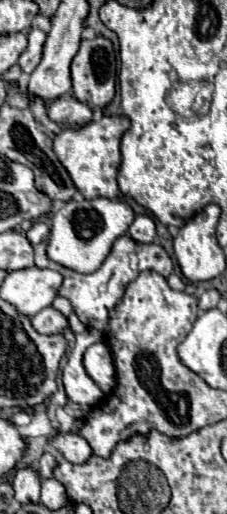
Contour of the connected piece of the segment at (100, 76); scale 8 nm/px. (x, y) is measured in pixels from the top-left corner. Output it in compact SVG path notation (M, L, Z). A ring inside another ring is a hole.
M97 36L93 40L83 40L79 46L79 52L71 62L73 96L79 102L85 102L91 110L105 108L115 96L115 76L117 76L117 62L115 62L113 44L103 36Z

